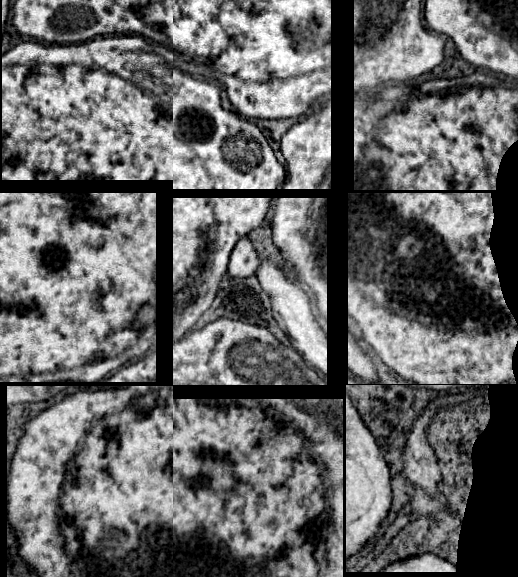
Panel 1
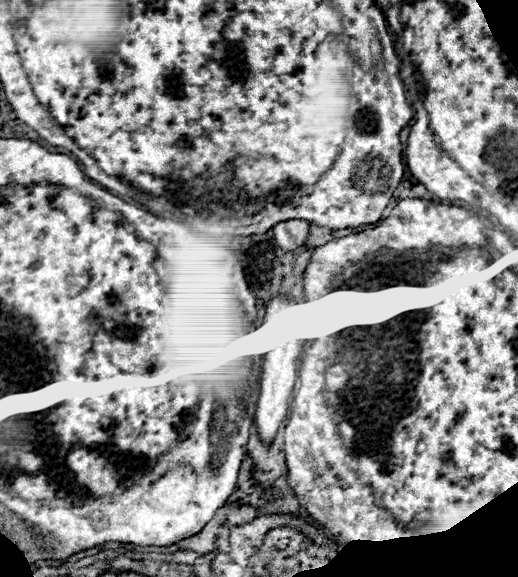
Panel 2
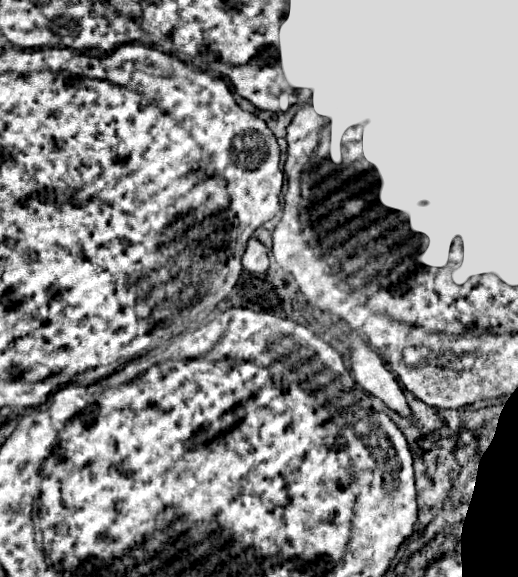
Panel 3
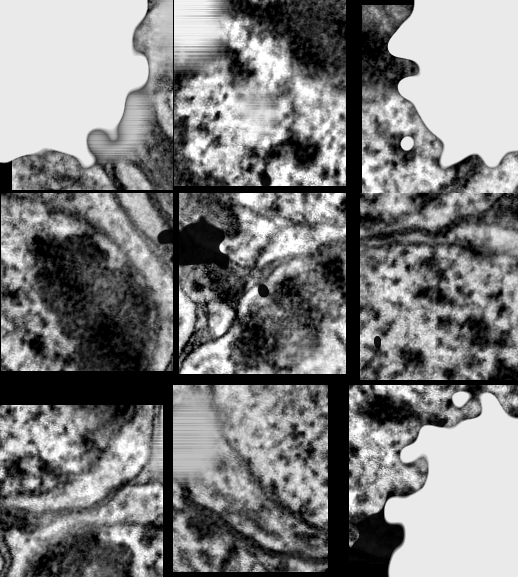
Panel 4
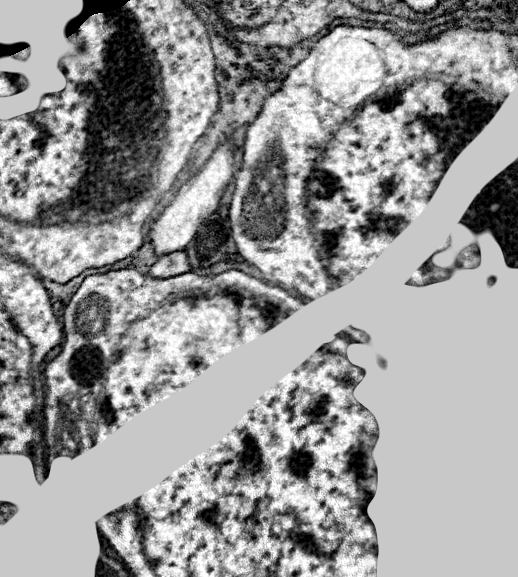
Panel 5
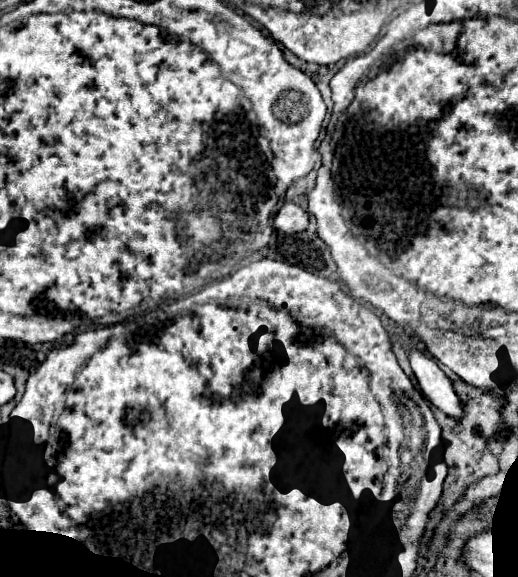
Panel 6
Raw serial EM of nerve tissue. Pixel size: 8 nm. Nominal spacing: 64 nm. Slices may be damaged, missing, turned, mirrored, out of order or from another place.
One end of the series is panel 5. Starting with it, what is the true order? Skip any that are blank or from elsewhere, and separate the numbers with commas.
5, 1, 2, 4, 3, 6

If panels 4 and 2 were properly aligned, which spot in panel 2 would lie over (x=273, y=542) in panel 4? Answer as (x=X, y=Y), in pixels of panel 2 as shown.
(x=381, y=29)

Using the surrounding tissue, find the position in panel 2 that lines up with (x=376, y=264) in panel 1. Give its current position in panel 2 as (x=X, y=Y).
(x=362, y=359)

